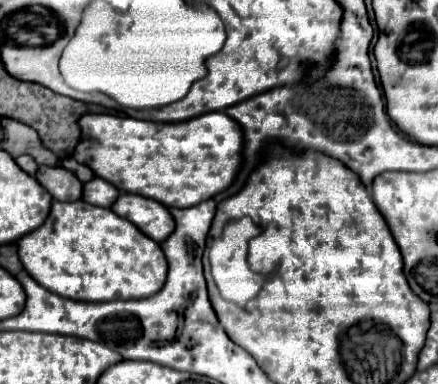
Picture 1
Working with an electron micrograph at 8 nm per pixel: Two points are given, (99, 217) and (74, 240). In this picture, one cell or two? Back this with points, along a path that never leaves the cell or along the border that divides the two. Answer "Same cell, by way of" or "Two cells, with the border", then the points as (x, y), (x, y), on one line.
Same cell, by way of (94, 236)

